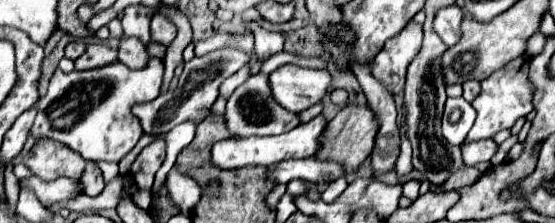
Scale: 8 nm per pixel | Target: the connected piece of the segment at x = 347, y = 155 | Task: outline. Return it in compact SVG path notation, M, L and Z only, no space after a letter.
M345 105L337 117L329 123L327 131L323 133L323 145L317 153L319 159L331 159L337 161L345 167L347 173L355 171L373 151L371 145L375 145L375 135L377 135L379 123L375 113L367 105Z

